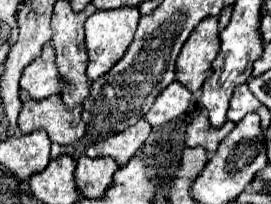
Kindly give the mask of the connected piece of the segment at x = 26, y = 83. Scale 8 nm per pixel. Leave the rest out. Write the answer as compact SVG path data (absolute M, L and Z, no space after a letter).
M51 44L43 46L39 58L35 58L21 76L21 88L29 92L33 100L43 100L51 94L59 92L59 76L53 62L53 48Z

